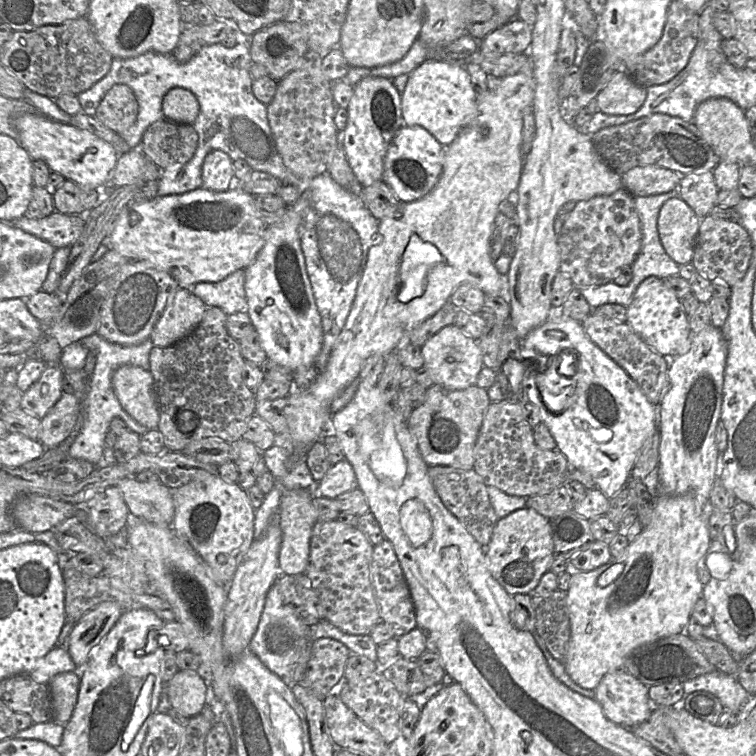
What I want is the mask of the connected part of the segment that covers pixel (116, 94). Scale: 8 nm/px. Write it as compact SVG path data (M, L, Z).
M115 84L97 107L95 117L105 127L124 134L137 121L139 104L133 90L125 84Z

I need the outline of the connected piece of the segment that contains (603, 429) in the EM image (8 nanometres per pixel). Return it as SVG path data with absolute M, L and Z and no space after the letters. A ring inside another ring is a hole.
M550 317L532 330L521 346L521 357L526 363L522 388L526 401L535 405L541 422L549 429L557 449L565 456L572 469L589 473L596 487L609 499L622 490L631 477L631 471L642 448L659 429L659 407L649 401L638 384L595 345L586 335L582 323L569 317ZM566 353L561 359L565 366L575 359L575 394L568 399L561 413L552 413L544 405L536 385L536 374L531 359L538 354L545 356Z

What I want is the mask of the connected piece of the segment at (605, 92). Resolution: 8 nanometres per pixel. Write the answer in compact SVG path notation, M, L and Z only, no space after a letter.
M624 69L616 71L595 100L598 110L607 115L635 113L646 99L646 88L635 82Z

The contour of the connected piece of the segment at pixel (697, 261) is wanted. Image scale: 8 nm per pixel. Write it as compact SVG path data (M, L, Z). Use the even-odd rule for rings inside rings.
M710 215L700 221L692 263L706 279L721 279L731 288L746 274L753 253L753 244L747 230L738 221L713 218Z

